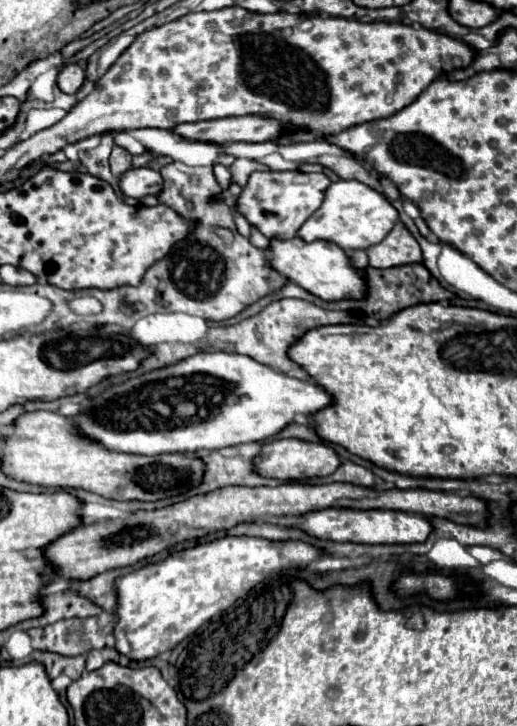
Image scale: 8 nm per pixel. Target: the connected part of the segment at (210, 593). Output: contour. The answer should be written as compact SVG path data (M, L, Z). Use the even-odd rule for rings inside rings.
M224 537L194 549L186 549L174 555L168 555L160 563L150 563L138 571L132 571L116 579L118 589L118 623L114 627L116 651L126 655L132 661L154 659L168 649L174 649L188 635L198 631L208 619L226 611L238 597L244 597L254 585L264 581L268 575L276 575L284 569L306 569L308 563L322 559L326 553L322 547L316 547L306 541L266 541L258 537Z

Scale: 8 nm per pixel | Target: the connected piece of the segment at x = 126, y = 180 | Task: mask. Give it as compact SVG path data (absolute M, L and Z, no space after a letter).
M148 167L130 169L120 177L120 187L124 195L142 199L146 195L158 195L162 191L162 175Z

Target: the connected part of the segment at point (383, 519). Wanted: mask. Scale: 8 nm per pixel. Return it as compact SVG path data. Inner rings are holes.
M322 509L308 513L302 523L298 525L306 533L318 539L330 541L354 541L354 543L422 543L432 533L432 523L422 515L412 515L404 511L382 511L382 509L368 509L368 511L354 511L354 509Z

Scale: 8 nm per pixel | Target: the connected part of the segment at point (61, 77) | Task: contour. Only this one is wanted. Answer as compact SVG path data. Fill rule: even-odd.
M68 63L58 73L58 87L64 93L76 93L80 89L80 85L84 83L84 79L86 79L84 69L80 65L76 65L76 63Z

